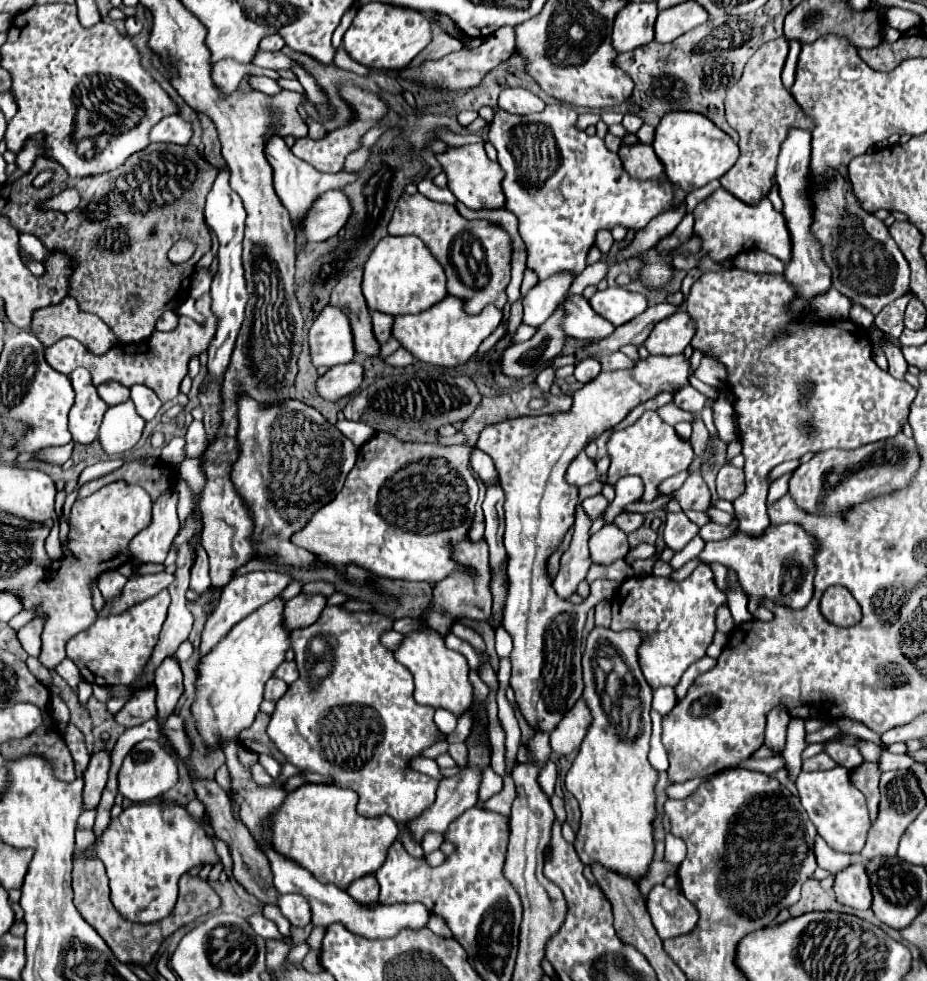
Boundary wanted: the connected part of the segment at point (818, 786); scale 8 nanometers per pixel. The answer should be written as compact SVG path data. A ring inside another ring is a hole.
M833 767L827 771L801 771L797 777L797 791L801 805L809 819L817 827L817 833L837 851L859 853L865 845L865 835L869 831L869 813L865 805L865 795L855 789L849 779L849 771L843 767Z

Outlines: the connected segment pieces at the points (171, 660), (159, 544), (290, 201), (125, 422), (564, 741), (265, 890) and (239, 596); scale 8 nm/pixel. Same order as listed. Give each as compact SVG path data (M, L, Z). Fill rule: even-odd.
M169 655L163 659L163 663L157 667L155 671L155 689L157 689L157 717L159 723L163 725L165 717L169 713L173 713L181 693L183 693L183 685L181 685L183 673L179 667L179 661L175 659L175 655Z
M175 487L167 489L163 495L157 497L153 503L153 519L151 523L139 531L131 543L129 553L137 561L143 563L163 563L173 537L179 533L179 515L177 515L179 493Z
M271 135L269 141L265 143L265 157L267 157L269 165L273 167L275 193L279 195L281 203L287 207L293 223L299 223L299 221L301 221L301 217L307 213L309 205L311 205L321 193L325 193L325 191L329 191L329 189L341 189L341 187L345 187L347 183L351 183L351 181L355 179L355 175L353 175L353 173L347 173L347 171L341 171L341 173L335 173L335 175L317 171L317 169L311 167L309 163L297 159L297 157L289 151L289 147L285 145L283 137L279 137L279 135Z
M125 401L107 409L99 429L99 443L107 455L129 451L137 445L143 427L145 419L137 415L133 401Z
M579 699L575 703L575 707L563 715L559 725L549 735L551 737L551 749L561 757L577 751L585 733L587 733L589 723L591 723L589 709L587 709L585 701Z
M195 781L195 793L197 793L197 799L205 805L205 815L209 817L211 821L211 827L215 829L215 835L219 839L223 839L229 849L231 849L231 857L233 857L233 875L235 879L251 893L255 895L259 901L263 903L271 903L275 905L279 893L273 889L273 875L271 875L271 869L269 869L269 861L267 857L257 849L249 829L241 823L241 821L235 821L233 815L231 815L231 801L227 797L227 793L215 783L215 781Z
M253 571L247 575L239 575L233 577L221 591L221 599L215 607L215 611L211 613L211 617L207 619L207 625L203 629L203 637L201 637L201 655L205 655L221 637L225 637L229 633L229 629L241 621L243 617L247 617L249 613L253 613L255 609L259 609L261 605L265 605L267 601L275 599L289 583L289 577L277 571Z

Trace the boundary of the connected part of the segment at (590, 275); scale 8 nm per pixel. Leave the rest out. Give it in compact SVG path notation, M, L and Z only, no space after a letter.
M597 261L593 265L587 265L587 269L575 277L575 281L573 281L571 289L569 289L569 295L583 293L583 289L587 285L597 285L607 275L607 269L609 269L607 261Z

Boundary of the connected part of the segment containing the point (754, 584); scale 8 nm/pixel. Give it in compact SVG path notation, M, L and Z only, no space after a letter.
M779 525L769 529L765 537L753 539L745 537L745 533L737 531L731 539L707 543L701 551L699 559L705 563L721 563L725 567L733 567L739 575L739 583L743 591L749 597L749 611L753 613L761 601L771 601L775 605L783 605L789 609L803 609L811 595L813 595L813 577L815 577L815 565L813 565L813 551L817 549L817 543L803 533L797 525Z

